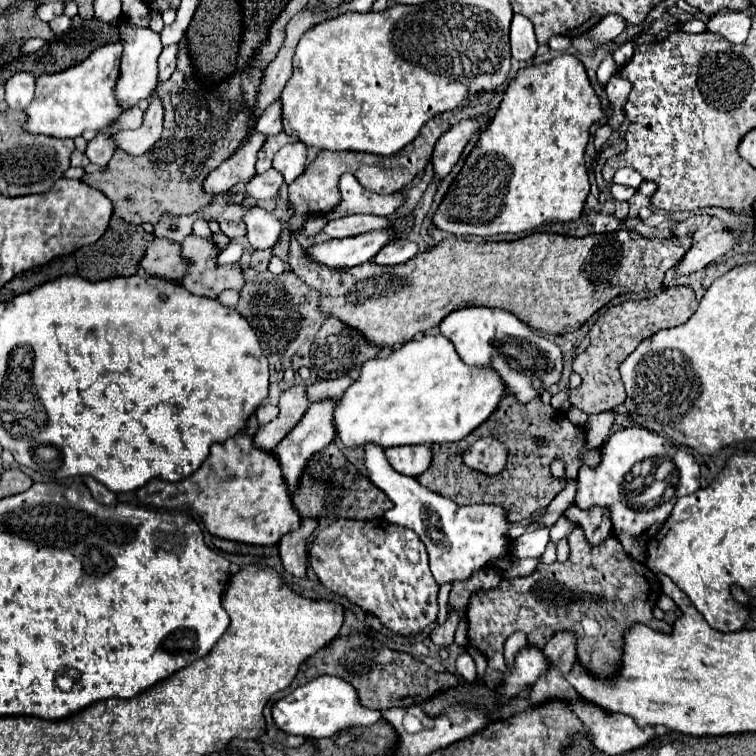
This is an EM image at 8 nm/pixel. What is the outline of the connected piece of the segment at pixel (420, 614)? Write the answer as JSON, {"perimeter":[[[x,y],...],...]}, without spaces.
{"perimeter":[[[339,518],[315,536],[309,550],[309,564],[323,586],[333,590],[335,594],[349,598],[353,604],[361,606],[363,610],[375,614],[393,632],[405,636],[415,634],[425,626],[429,626],[431,622],[435,622],[437,618],[439,586],[433,580],[433,574],[429,572],[429,556],[425,544],[419,540],[415,532],[409,532],[409,528],[389,524],[383,518],[365,520],[365,522]]]}

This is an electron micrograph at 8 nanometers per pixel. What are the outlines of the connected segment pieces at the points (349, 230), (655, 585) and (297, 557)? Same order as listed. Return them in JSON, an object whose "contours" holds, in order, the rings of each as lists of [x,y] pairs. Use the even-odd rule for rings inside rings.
{"contours":[[[[355,214],[355,216],[327,222],[323,232],[329,238],[349,238],[349,236],[359,236],[363,232],[381,230],[381,228],[389,228],[389,222],[385,218],[371,216],[371,214]]],[[[577,528],[577,532],[573,532],[567,540],[571,544],[571,554],[565,562],[539,564],[537,570],[529,576],[513,578],[513,580],[501,580],[497,588],[479,590],[471,596],[469,618],[467,618],[469,644],[473,644],[479,652],[483,652],[489,658],[489,666],[493,670],[497,670],[497,672],[505,670],[503,668],[503,644],[517,630],[523,630],[529,636],[529,644],[535,644],[539,648],[545,646],[545,642],[555,632],[561,632],[565,628],[573,630],[581,640],[587,642],[587,656],[577,656],[577,658],[581,660],[581,664],[585,668],[589,668],[593,674],[597,674],[601,678],[611,678],[611,676],[617,674],[619,664],[621,664],[621,654],[623,654],[623,650],[621,650],[623,648],[623,632],[631,624],[641,622],[641,624],[647,624],[649,628],[653,628],[657,632],[669,632],[671,630],[671,626],[667,622],[661,622],[653,616],[653,608],[655,608],[655,604],[661,596],[661,582],[643,562],[637,562],[635,558],[631,558],[615,536],[609,536],[599,546],[593,546],[593,544],[587,542],[583,530]],[[585,618],[591,618],[593,622],[597,622],[597,626],[599,626],[597,636],[587,634],[587,630],[581,624]]],[[[307,518],[301,526],[289,534],[285,534],[279,542],[279,554],[285,570],[293,576],[305,576],[307,572],[307,540],[317,528],[319,520]]]]}

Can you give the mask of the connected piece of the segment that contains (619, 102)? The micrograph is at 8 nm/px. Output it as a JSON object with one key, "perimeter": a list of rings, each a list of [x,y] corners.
{"perimeter":[[[619,70],[613,72],[613,76],[609,78],[607,86],[605,86],[607,98],[613,106],[613,114],[607,118],[607,124],[611,124],[613,130],[619,130],[621,124],[625,122],[625,102],[631,94],[631,82],[623,76],[619,76]]]}

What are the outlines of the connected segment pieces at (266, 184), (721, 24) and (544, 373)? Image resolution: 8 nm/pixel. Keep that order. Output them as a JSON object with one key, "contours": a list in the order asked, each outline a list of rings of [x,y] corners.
{"contours":[[[[269,168],[267,172],[257,174],[257,176],[247,184],[247,192],[249,192],[253,198],[257,198],[257,200],[269,200],[269,198],[273,198],[273,196],[279,192],[281,184],[283,184],[281,172],[275,170],[275,168]]],[[[719,12],[709,18],[707,30],[717,32],[729,42],[741,44],[751,28],[751,18],[745,12]]],[[[469,306],[463,310],[455,310],[443,318],[439,330],[455,344],[455,350],[465,364],[495,364],[493,368],[501,374],[505,384],[509,384],[509,392],[513,392],[517,400],[529,402],[541,396],[541,392],[557,382],[561,376],[563,354],[559,346],[543,336],[537,336],[527,324],[501,308]]]]}

